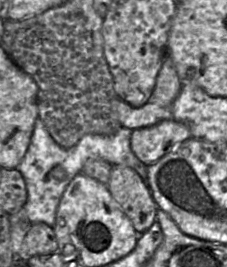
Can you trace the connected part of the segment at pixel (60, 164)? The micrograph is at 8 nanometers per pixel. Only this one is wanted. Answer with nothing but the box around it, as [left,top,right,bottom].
[16,118,148,226]

